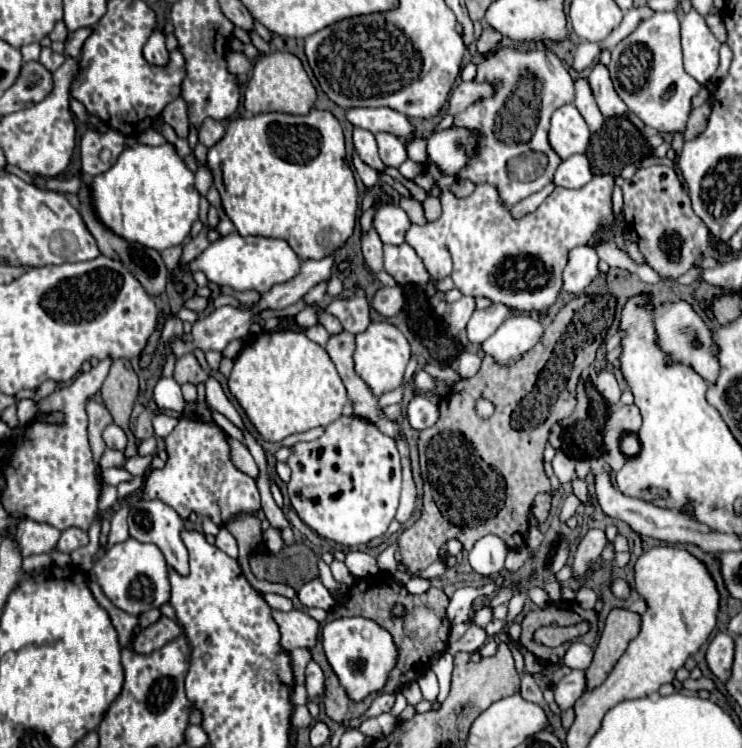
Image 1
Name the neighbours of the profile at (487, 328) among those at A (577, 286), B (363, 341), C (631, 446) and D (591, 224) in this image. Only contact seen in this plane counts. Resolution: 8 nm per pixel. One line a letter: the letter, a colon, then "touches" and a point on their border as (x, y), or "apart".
A: apart
B: apart
C: apart
D: touches (504, 305)

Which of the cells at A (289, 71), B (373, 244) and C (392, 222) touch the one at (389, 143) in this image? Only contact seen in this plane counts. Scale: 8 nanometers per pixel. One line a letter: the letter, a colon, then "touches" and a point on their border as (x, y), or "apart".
A: apart
B: apart
C: apart

